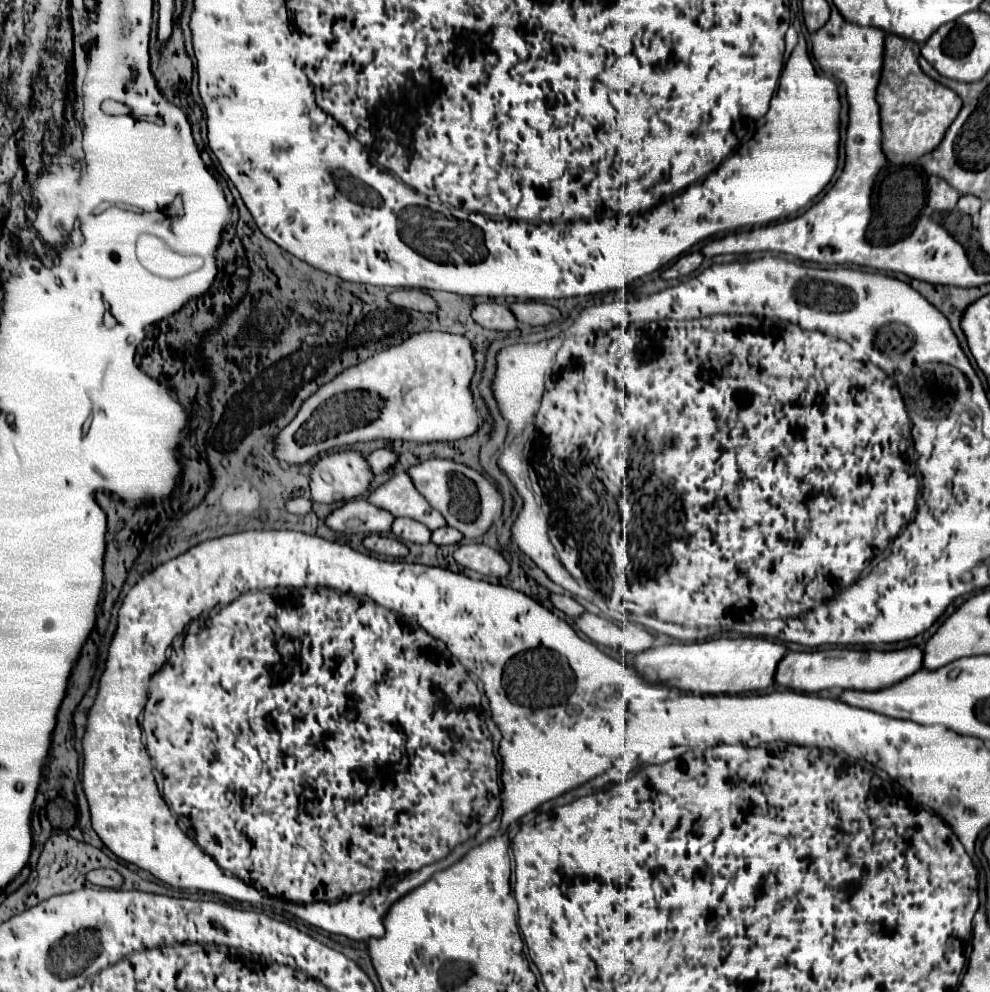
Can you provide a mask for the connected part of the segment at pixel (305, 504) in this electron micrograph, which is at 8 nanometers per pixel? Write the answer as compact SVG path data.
M292 498L286 502L286 508L292 512L292 514L308 514L312 512L312 500L310 498Z

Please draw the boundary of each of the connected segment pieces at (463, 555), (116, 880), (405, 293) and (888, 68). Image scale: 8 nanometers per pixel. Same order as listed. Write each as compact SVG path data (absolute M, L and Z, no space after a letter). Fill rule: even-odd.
M464 544L454 552L454 558L458 564L472 568L484 576L504 578L510 572L508 560L486 544Z
M104 868L88 872L86 878L92 884L100 886L100 888L122 888L122 884L124 884L124 878L122 878L120 872L116 872L116 870L104 870Z
M396 290L388 298L392 304L396 304L400 308L410 308L410 310L420 310L420 312L438 310L438 302L422 290Z
M896 34L886 36L884 68L882 68L882 78L880 78L880 86L878 86L878 104L880 104L882 132L884 132L882 148L884 148L890 164L910 164L910 162L918 160L920 156L932 152L932 148L936 148L936 144L940 144L940 140L944 138L948 124L952 124L952 120L956 120L956 112L960 112L960 104L962 104L960 96L956 96L956 92L952 92L950 88L932 80L930 76L926 76L922 72L922 68L918 66L918 56L920 56L920 46L916 42L896 36Z

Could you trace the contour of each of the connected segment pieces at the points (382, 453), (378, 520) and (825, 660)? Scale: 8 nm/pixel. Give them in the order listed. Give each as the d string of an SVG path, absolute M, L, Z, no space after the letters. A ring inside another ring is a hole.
M382 448L382 450L374 450L370 456L368 456L368 462L372 466L372 470L376 474L384 474L386 470L390 470L396 462L398 462L398 454L394 450L388 450L388 448Z
M366 498L360 500L350 500L342 508L334 510L328 518L326 524L332 530L344 532L344 534L388 534L392 528L394 516L384 510L376 508L370 504Z
M908 646L900 650L854 650L854 648L826 648L812 652L788 652L776 670L776 684L798 692L822 692L830 688L840 690L880 690L892 686L912 672L922 668L922 650Z

